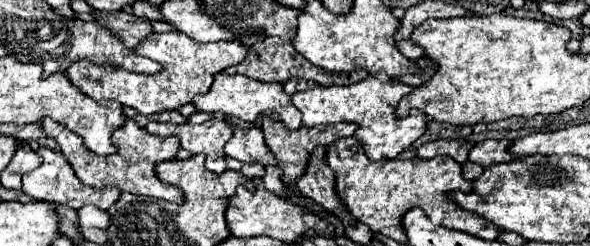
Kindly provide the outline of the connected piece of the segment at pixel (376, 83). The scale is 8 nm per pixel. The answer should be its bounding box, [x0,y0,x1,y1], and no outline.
[292,75,426,159]

